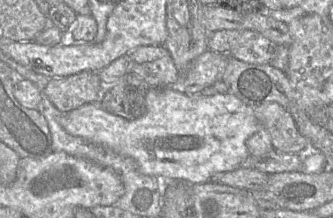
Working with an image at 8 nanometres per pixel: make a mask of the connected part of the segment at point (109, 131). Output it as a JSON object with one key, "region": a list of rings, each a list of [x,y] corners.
{"region":[[[149,87],[145,102],[145,114],[134,120],[106,112],[98,100],[63,113],[60,125],[72,136],[105,146],[121,156],[131,157],[144,175],[154,176],[160,181],[179,180],[190,185],[206,183],[216,175],[240,168],[249,156],[246,140],[262,126],[254,114],[254,108],[232,93],[200,96],[182,93],[174,87]]]}

